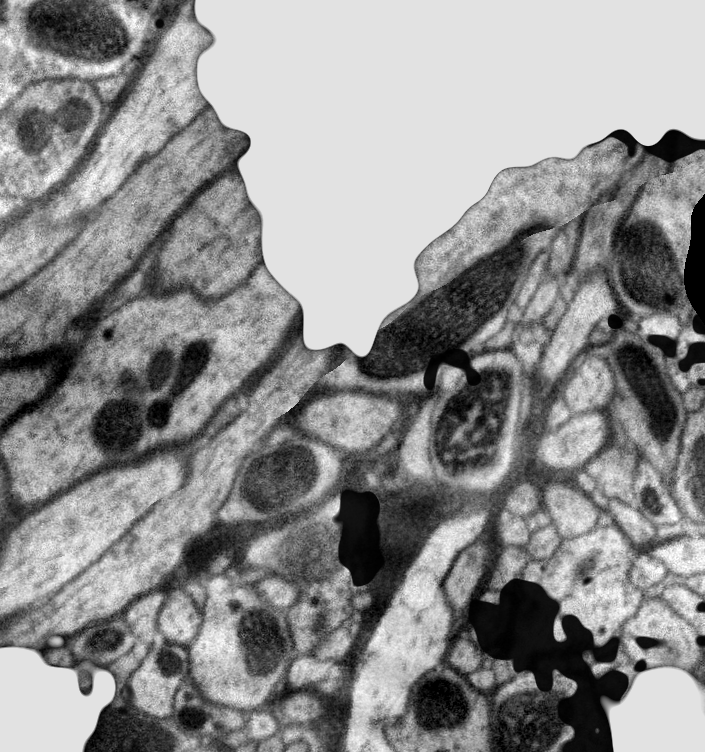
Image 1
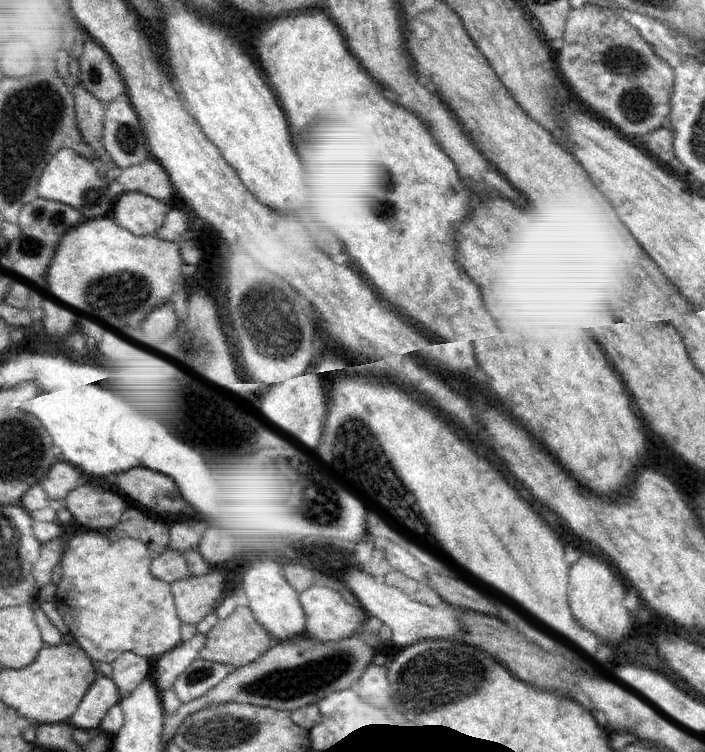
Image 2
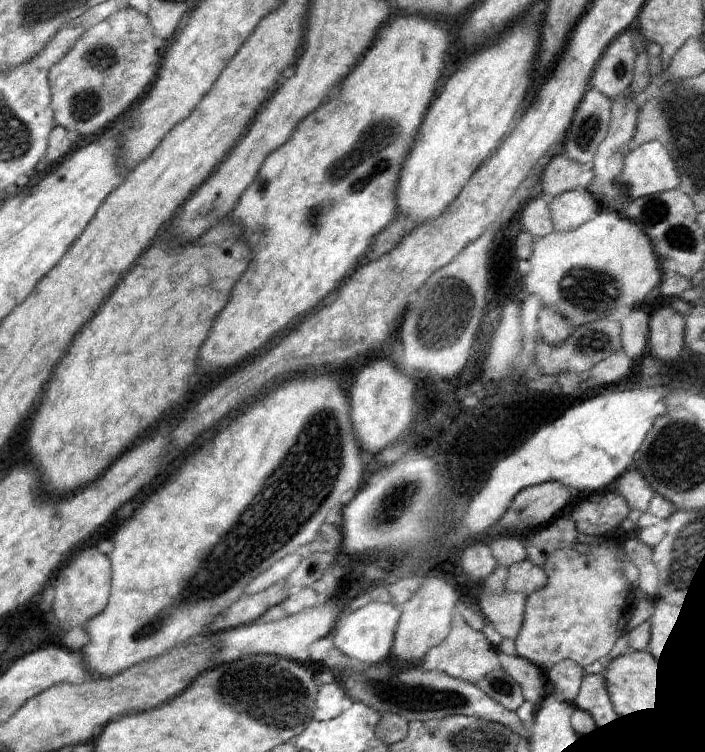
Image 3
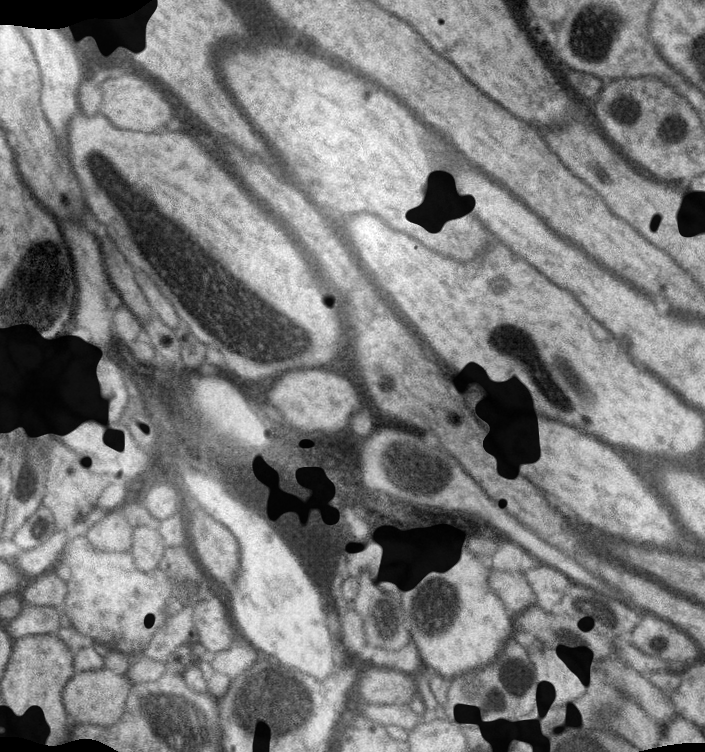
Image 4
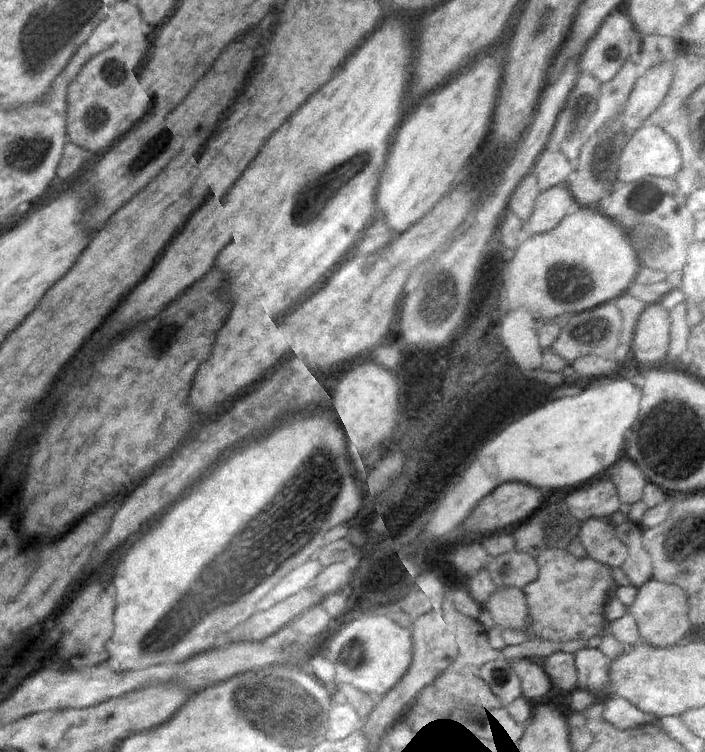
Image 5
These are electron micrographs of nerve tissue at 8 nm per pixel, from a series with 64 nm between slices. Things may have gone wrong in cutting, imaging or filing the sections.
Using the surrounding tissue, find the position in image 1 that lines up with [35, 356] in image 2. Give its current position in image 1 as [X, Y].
[356, 724]

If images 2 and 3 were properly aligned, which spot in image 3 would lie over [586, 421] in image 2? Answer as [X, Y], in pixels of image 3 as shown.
[96, 408]

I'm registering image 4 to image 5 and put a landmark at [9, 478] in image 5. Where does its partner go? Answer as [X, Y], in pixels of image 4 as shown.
[267, 24]

